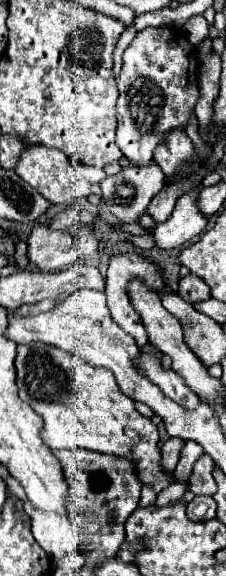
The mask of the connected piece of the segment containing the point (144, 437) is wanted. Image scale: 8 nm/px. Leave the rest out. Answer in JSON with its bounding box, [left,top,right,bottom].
[16,342,174,492]

